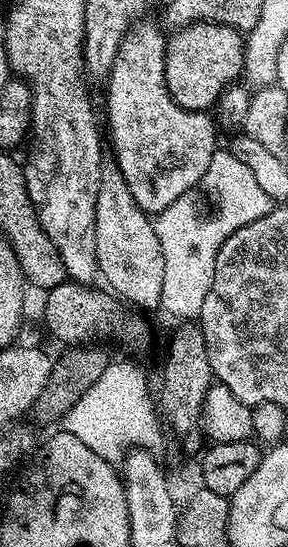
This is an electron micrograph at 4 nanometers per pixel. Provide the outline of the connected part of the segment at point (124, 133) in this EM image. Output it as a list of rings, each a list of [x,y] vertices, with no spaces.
[[[143,16],[130,27],[130,30],[124,36],[124,40],[120,40],[120,48],[118,55],[114,61],[114,67],[110,69],[110,77],[105,79],[104,86],[106,86],[106,124],[104,126],[110,129],[110,140],[108,136],[108,150],[112,153],[112,160],[118,165],[118,171],[124,176],[124,184],[128,184],[128,192],[132,194],[132,200],[140,206],[140,208],[151,216],[163,214],[173,202],[187,197],[191,193],[190,189],[193,186],[197,187],[202,181],[202,177],[208,172],[208,164],[212,164],[212,156],[216,152],[214,146],[218,142],[218,138],[214,135],[216,131],[216,122],[207,111],[204,110],[189,110],[180,104],[176,104],[176,100],[168,92],[166,87],[166,43],[168,41],[168,34],[161,25],[157,26],[156,23],[150,19],[150,16]]]

